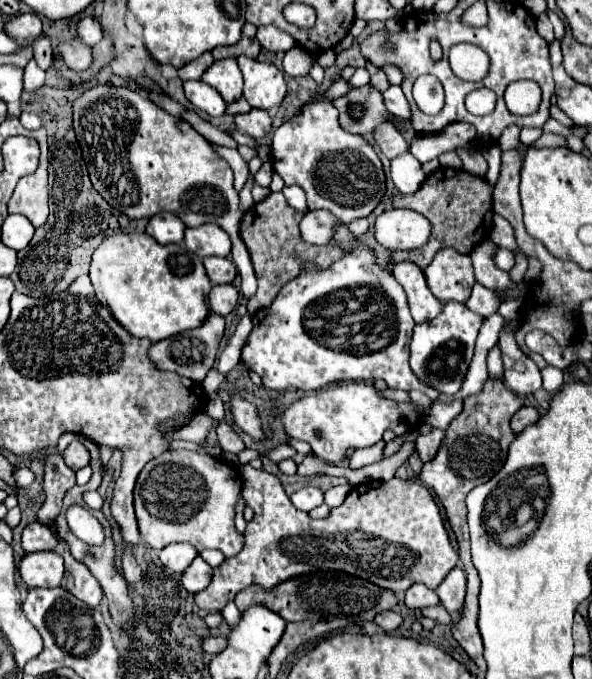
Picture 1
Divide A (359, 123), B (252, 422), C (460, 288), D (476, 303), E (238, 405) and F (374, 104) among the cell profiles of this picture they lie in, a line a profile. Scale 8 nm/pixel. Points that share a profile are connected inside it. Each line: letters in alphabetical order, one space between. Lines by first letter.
A F
B E
C
D

